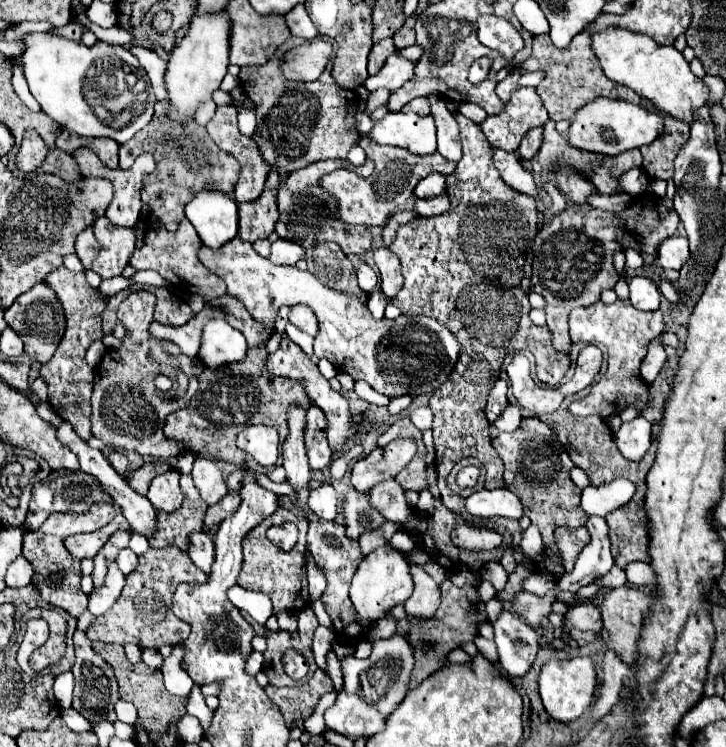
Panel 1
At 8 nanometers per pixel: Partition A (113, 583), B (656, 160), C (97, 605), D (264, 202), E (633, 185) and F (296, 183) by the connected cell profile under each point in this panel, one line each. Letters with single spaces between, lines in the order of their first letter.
A C
B
D
E
F

